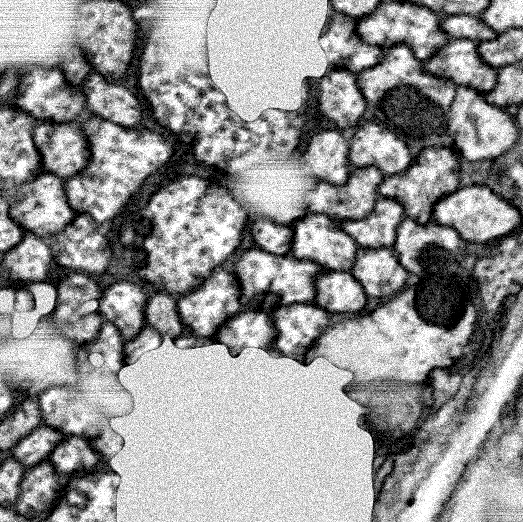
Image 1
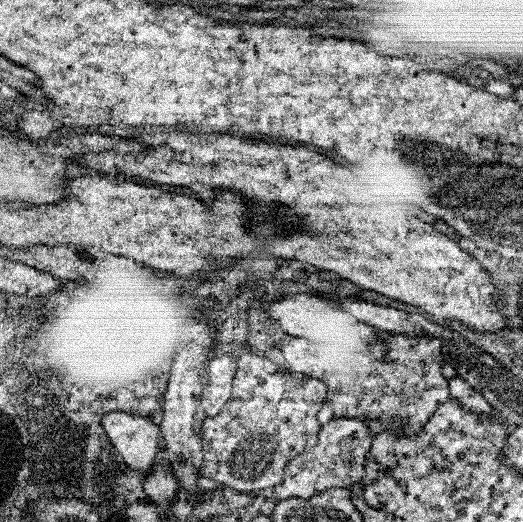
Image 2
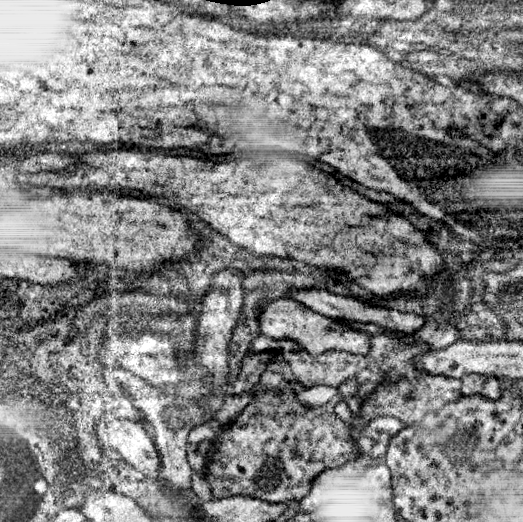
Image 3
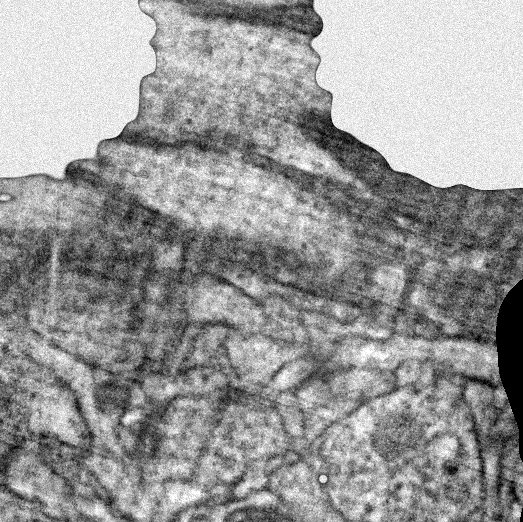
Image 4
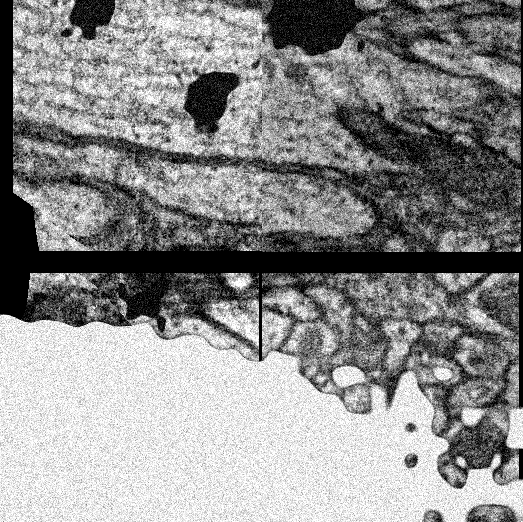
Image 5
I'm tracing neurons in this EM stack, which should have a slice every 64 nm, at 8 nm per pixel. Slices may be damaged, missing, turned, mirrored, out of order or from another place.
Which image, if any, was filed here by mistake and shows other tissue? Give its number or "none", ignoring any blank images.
1

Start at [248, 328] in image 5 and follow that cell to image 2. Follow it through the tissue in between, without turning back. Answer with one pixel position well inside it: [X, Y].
[307, 315]

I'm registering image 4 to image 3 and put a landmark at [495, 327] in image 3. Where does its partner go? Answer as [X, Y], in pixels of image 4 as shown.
[433, 322]

